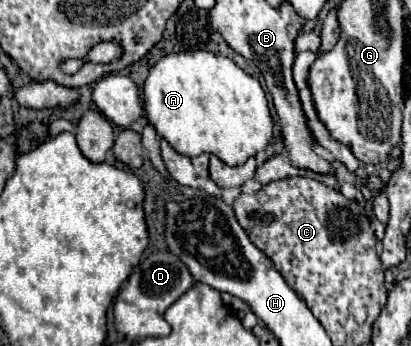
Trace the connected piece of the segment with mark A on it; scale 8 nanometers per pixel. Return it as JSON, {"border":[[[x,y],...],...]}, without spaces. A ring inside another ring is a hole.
{"border":[[[204,50],[198,52],[180,52],[164,56],[148,74],[144,82],[144,104],[146,118],[164,136],[170,146],[184,156],[198,156],[202,152],[218,156],[228,166],[240,166],[248,158],[266,150],[272,142],[274,122],[270,116],[270,106],[266,100],[266,92],[260,82],[248,76],[242,68],[238,68],[230,58],[210,54]]]}

